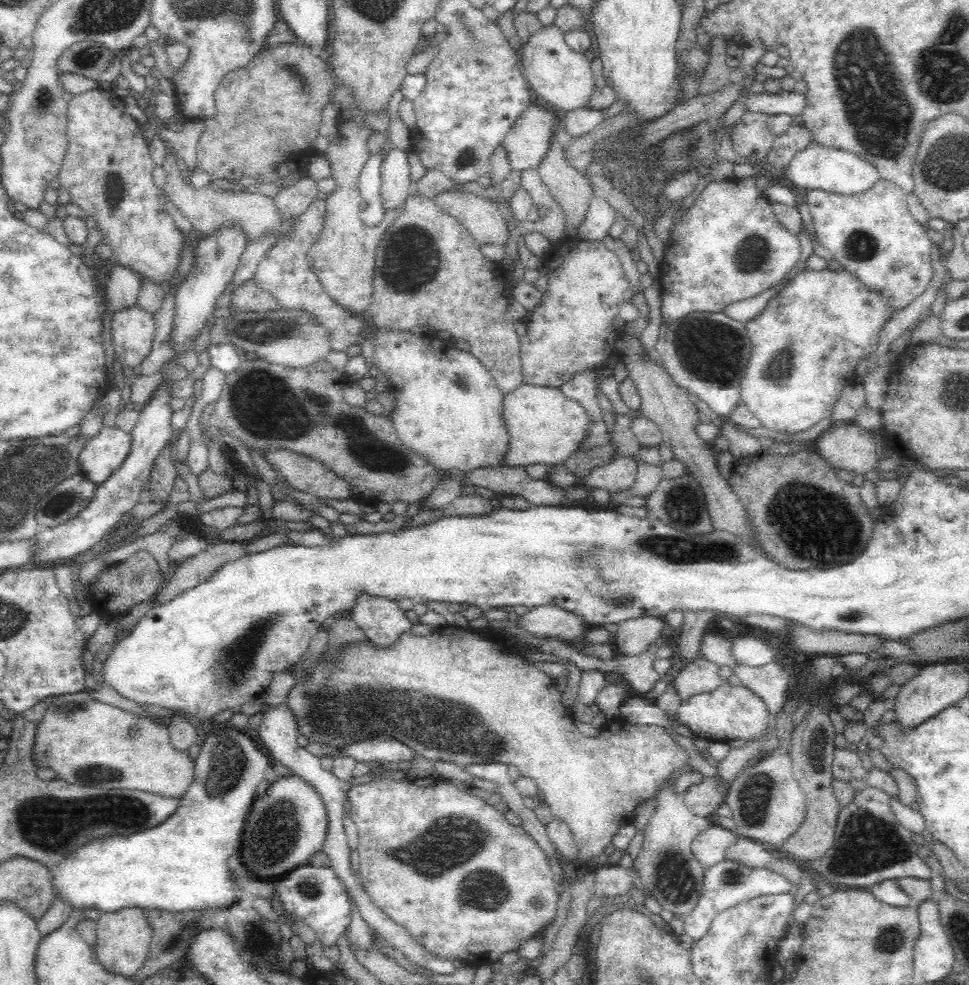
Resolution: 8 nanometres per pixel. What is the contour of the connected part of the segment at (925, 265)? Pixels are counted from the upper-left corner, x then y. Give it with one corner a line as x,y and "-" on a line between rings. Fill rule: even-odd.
881,179
876,182
876,184
866,192
854,195
841,195
836,193
829,193
824,190
810,190
807,192
807,203
810,207
810,213
812,214
813,225
815,226
815,232
817,240
822,244
826,251
833,254
834,258
842,264
846,271
850,274
856,276
860,279
862,284
865,284
873,293
876,293
880,300
887,306
889,310
897,311
904,306
908,306
914,298
920,296
931,283
931,278
933,277
934,267
932,266
932,260
930,256
930,245
931,239
925,232
925,227
920,226
909,212
909,207
907,204
907,195
905,195
896,185
888,182
887,180

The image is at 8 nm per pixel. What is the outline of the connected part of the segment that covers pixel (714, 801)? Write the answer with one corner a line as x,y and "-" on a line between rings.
707,777
704,781
690,786
682,794
686,808
698,817
713,816
713,811
723,803
723,797
716,780

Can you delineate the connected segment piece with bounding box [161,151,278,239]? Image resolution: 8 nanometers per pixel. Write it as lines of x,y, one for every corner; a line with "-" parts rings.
172,151
161,169
163,170
161,193
167,202
170,202
170,205
176,209
176,212
193,223
196,237
207,235
232,219
245,224
250,239
256,238
260,233
274,228
274,226
278,226
278,217
276,217
272,197
262,193
224,191
220,186
212,185
212,182
205,186
194,186
181,162

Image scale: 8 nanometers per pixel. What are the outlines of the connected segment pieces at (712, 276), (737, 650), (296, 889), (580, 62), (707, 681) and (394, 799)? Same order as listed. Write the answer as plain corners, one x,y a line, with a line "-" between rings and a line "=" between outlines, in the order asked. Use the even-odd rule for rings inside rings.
753,178
748,179
727,179
712,180
708,183
704,189
696,196
696,199
688,208
680,208
678,210
678,216
674,218
672,227
670,227
667,239
664,242
664,254
663,260
659,266
659,280
661,283
661,314
662,317
678,318
684,315
688,315
696,311
724,311
730,304
734,302
740,302
745,298
752,298
764,292
764,290
772,288
781,282
784,276
796,266
800,257
800,241
797,236
790,234
789,230
784,228
784,225
777,220
774,215
773,203
764,194
763,191
758,190
=
754,636
734,638
729,646
729,656
732,665
758,667
774,661
774,652
766,645
764,640
=
303,865
273,882
278,889
282,908
291,916
303,920
314,932
323,946
334,945
348,930
352,922
352,902
343,884
336,878
334,871
328,867
=
542,25
533,30
521,43
520,62
518,69
527,82
533,96
541,96
554,105
561,113
580,109
586,98
592,92
594,78
591,72
591,62
584,53
578,52
566,41
564,30
555,25
=
696,656
680,670
671,684
678,699
686,701
690,696
711,692
714,688
721,686
723,682
718,672
718,664
704,656
=
406,778
400,782
372,782
352,786
347,796
351,802
350,815
357,828
358,853
357,873
362,877
364,888
370,893
374,904
385,912
415,942
424,957
441,958
442,960
465,960
471,964
493,963
499,961
506,952
514,952
529,938
537,935
547,920
556,914
559,893
556,885
556,870
552,866
552,858
544,852
544,848
526,832
522,826
511,824
504,813
499,812
492,804
476,795
460,791
456,786
442,778
-
532,896
544,899
540,908
532,908
528,900

